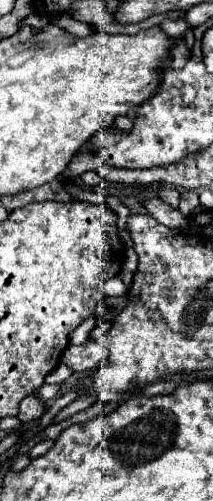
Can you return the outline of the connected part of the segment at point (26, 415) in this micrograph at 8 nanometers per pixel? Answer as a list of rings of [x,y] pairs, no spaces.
[[[32,393],[20,402],[18,418],[22,422],[34,422],[34,420],[40,420],[44,416],[44,412],[46,412],[45,402],[40,400],[35,393]]]

